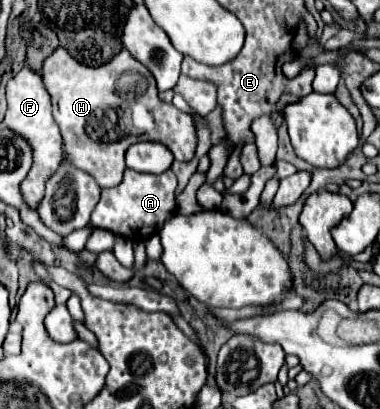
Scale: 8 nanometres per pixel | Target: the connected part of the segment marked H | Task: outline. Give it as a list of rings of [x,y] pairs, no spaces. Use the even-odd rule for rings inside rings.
[[[59,47],[45,59],[41,73],[53,101],[53,117],[63,135],[67,161],[91,173],[101,187],[121,183],[125,151],[137,141],[159,141],[179,161],[195,155],[197,135],[191,117],[159,99],[155,77],[127,49],[105,65],[87,67]]]

